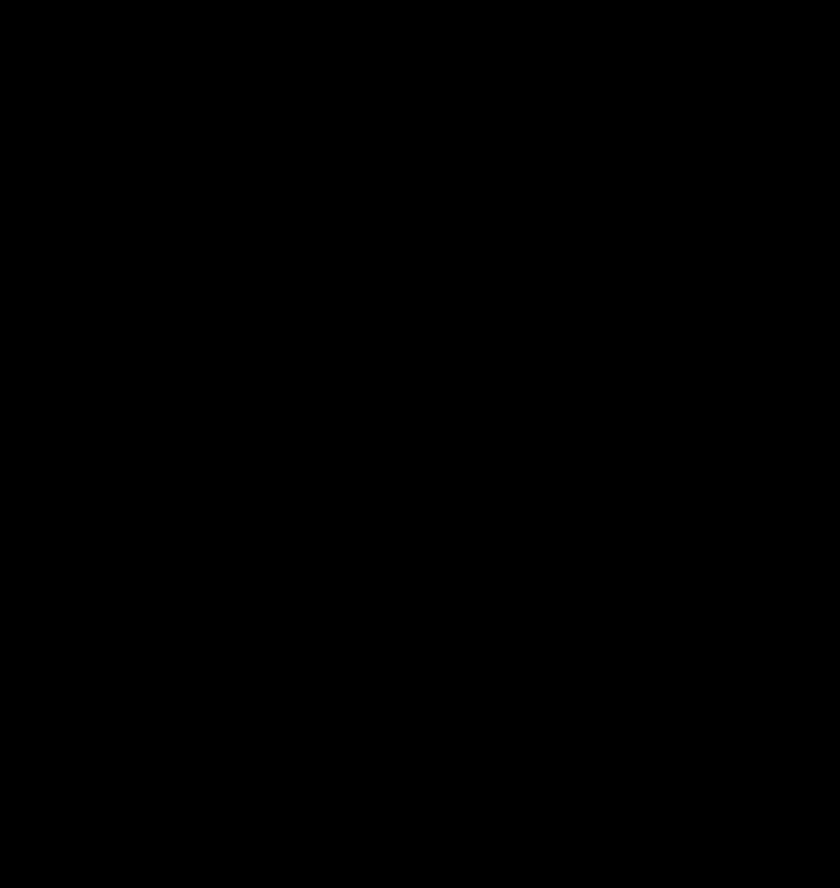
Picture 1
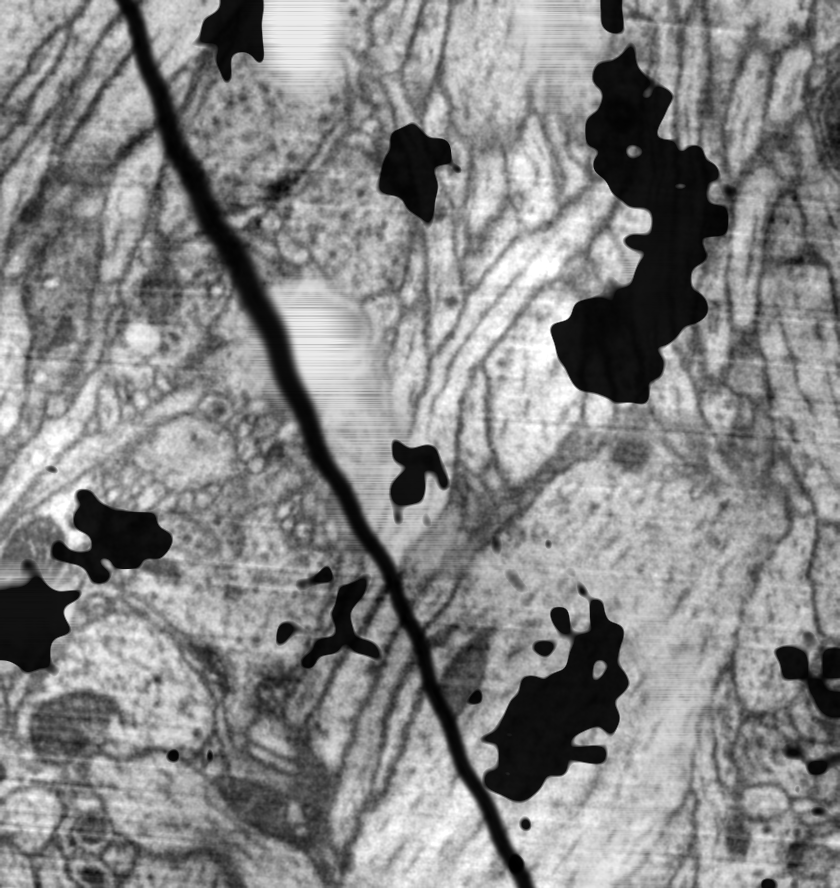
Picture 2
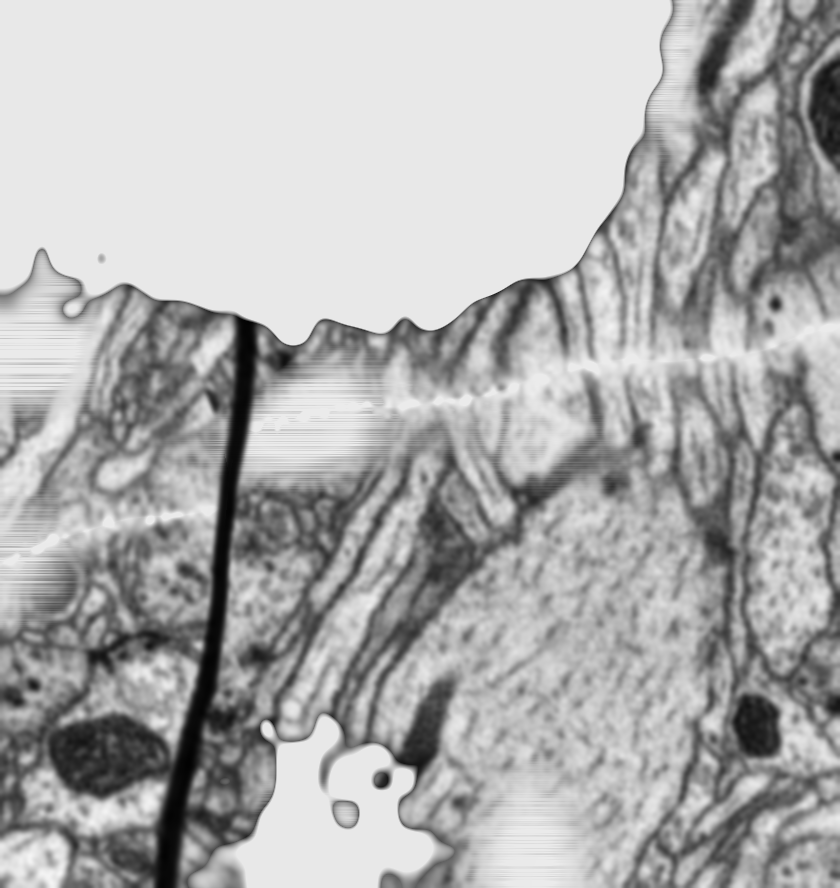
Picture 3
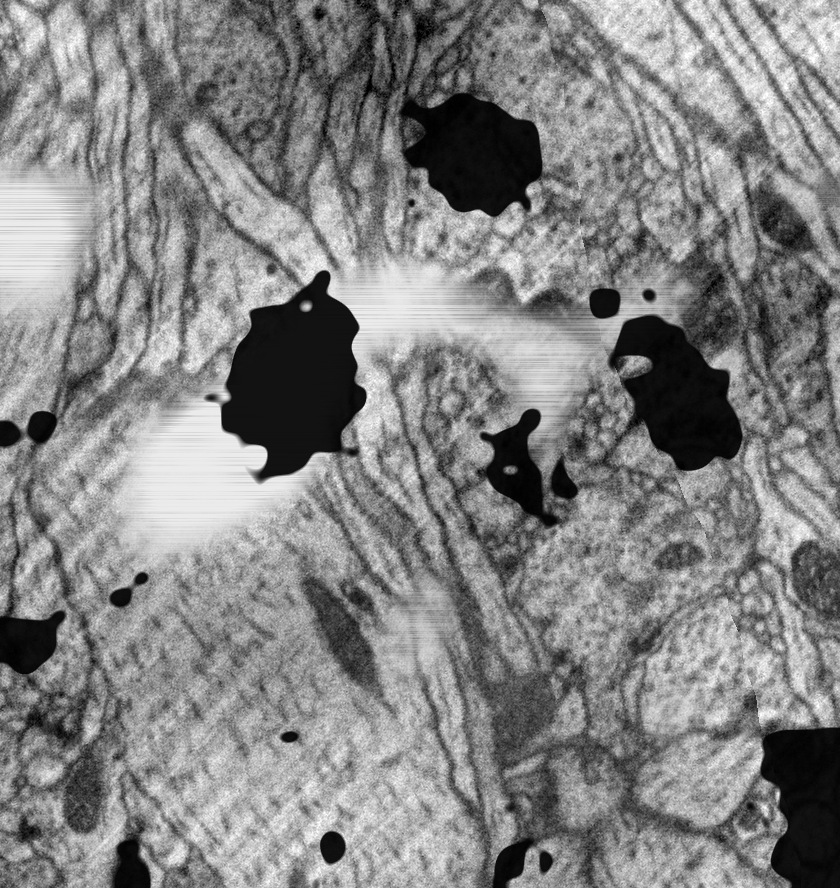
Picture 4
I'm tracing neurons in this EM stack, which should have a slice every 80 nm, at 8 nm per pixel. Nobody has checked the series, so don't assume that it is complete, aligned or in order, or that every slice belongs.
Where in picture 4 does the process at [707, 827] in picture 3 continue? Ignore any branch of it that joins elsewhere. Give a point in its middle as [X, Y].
[45, 771]

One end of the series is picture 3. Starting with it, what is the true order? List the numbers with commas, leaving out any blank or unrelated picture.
3, 2, 4

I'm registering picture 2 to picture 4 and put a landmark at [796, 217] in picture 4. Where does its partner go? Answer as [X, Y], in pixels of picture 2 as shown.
[65, 192]

